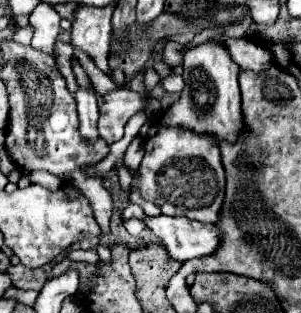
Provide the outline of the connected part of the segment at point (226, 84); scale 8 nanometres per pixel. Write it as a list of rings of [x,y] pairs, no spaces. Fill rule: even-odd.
[[[208,40],[208,42],[204,42],[204,44],[198,44],[196,48],[192,48],[190,52],[186,52],[186,54],[184,54],[184,72],[182,72],[182,76],[184,76],[184,80],[186,80],[188,84],[184,86],[180,100],[176,100],[176,102],[170,106],[170,110],[168,110],[168,112],[166,112],[166,114],[164,114],[164,116],[162,116],[158,122],[155,122],[155,124],[147,121],[140,129],[139,133],[143,137],[150,137],[154,136],[154,134],[158,132],[158,128],[160,128],[160,126],[184,126],[184,128],[188,128],[188,130],[194,130],[194,132],[212,132],[212,134],[216,134],[216,136],[218,136],[218,140],[230,140],[230,142],[232,142],[232,140],[236,140],[236,138],[238,138],[238,134],[240,134],[240,132],[242,132],[242,128],[244,128],[244,122],[242,122],[242,112],[240,112],[240,90],[238,90],[238,74],[240,74],[240,68],[238,68],[238,64],[232,60],[232,56],[230,56],[228,48],[226,48],[226,46],[224,46],[220,40]],[[196,74],[206,74],[208,78],[212,78],[212,82],[214,82],[214,88],[216,88],[216,100],[214,100],[214,108],[208,108],[208,110],[204,110],[202,114],[192,114],[192,102],[194,102],[194,98],[192,98],[192,90],[190,90],[190,86],[188,86],[188,84],[190,84],[190,78],[196,78]]]

